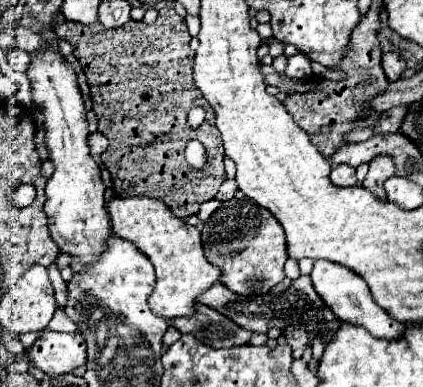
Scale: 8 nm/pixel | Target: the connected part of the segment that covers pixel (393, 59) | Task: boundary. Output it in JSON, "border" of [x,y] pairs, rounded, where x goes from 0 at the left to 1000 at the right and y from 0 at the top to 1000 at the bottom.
{"border":[[[908,137],[903,147],[903,173],[917,199],[917,209],[941,209],[960,178],[960,158],[941,137]]]}

